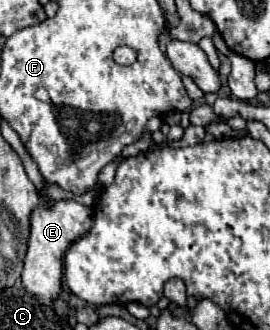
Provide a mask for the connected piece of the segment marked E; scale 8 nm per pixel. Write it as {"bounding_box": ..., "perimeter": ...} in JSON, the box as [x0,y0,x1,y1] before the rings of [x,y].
{"bounding_box":[21,200,93,305],"perimeter":[[[75,200],[65,202],[53,202],[51,208],[45,208],[43,204],[35,208],[31,216],[31,236],[29,236],[29,248],[25,256],[25,266],[21,274],[23,288],[33,294],[43,304],[50,305],[52,300],[57,300],[61,294],[61,282],[63,282],[63,256],[67,248],[85,236],[91,230],[93,224],[93,210],[85,208],[83,204]]]}

